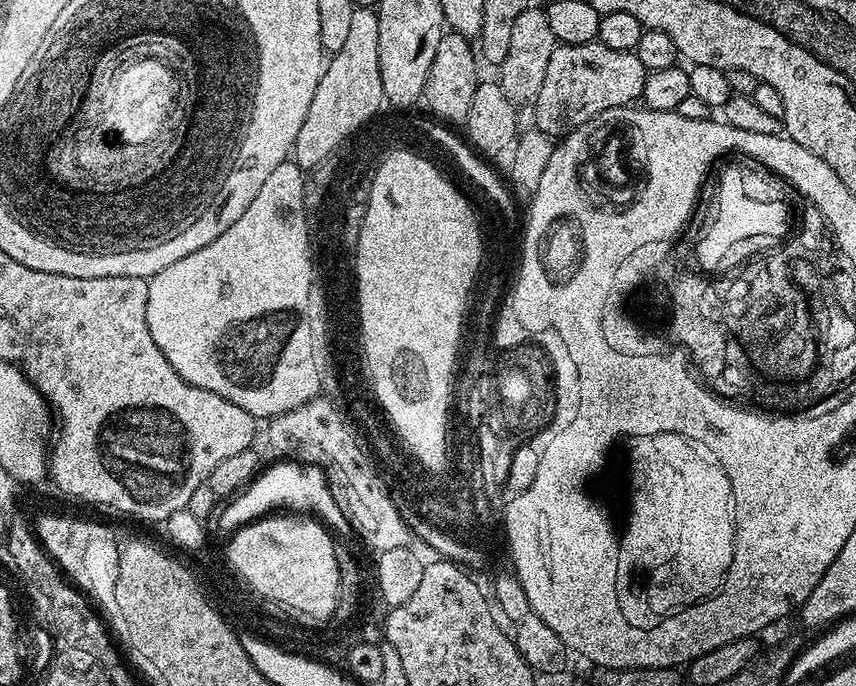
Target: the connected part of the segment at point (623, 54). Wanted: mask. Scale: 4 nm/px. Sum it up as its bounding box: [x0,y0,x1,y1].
[534,42,648,138]

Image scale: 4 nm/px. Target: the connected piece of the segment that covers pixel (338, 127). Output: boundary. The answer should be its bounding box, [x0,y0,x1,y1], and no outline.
[290,6,385,170]

